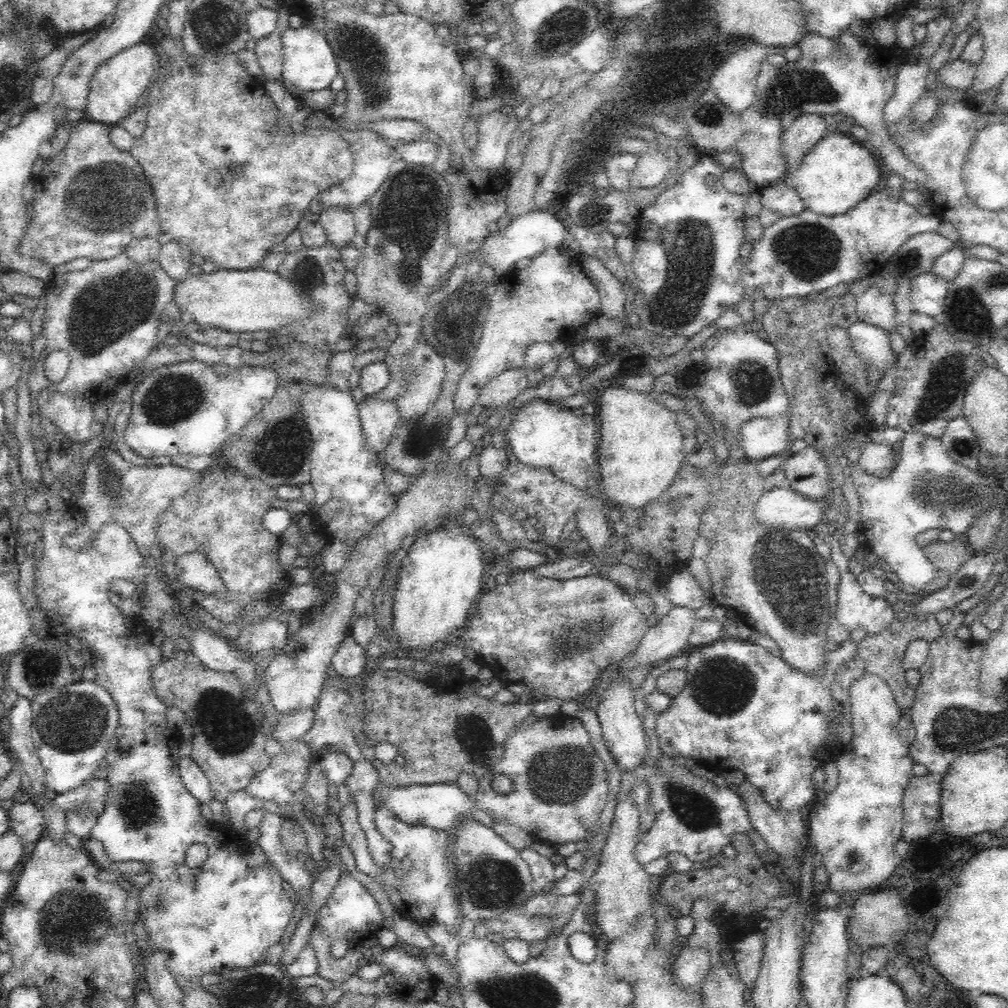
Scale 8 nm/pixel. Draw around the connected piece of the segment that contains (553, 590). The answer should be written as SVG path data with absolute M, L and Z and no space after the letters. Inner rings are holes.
M512 570L512 572L510 572L510 580L508 580L506 584L498 584L494 590L490 590L490 592L486 592L486 594L480 596L474 614L468 618L466 634L462 634L460 640L464 642L466 648L472 648L472 650L478 654L478 662L480 662L482 666L490 668L490 670L494 672L494 678L498 678L502 684L506 684L506 686L508 686L508 684L524 684L526 690L528 690L530 686L540 686L540 688L544 688L544 694L538 694L538 696L532 698L532 700L536 700L536 702L544 702L544 700L548 700L548 698L560 698L560 700L568 702L568 700L584 700L584 698L590 696L592 692L598 692L598 690L600 690L600 686L598 686L598 676L600 676L610 664L618 664L618 662L622 662L628 654L632 654L632 652L638 648L638 644L642 642L644 634L652 628L652 626L648 624L646 618L648 618L646 614L640 614L640 612L638 612L638 608L636 608L636 604L634 604L634 598L632 598L626 590L618 588L618 584L612 582L610 578L606 578L604 574L598 574L598 572L596 572L596 574L590 574L590 576L584 576L584 578L572 578L572 580L560 582L560 580L552 580L552 578L540 578L540 576L536 576L532 570L530 570L530 572L526 572L526 570Z

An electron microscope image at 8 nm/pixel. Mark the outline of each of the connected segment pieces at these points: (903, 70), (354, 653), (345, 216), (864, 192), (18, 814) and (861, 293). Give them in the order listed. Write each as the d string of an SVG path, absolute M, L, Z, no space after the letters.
M920 60L918 64L898 64L898 76L896 76L896 90L892 100L884 106L884 120L886 124L900 122L904 116L912 114L912 106L916 100L926 92L926 84L930 78L930 60Z
M352 634L340 644L338 652L332 658L332 666L344 680L362 680L362 674L366 674L366 662L368 654L366 650L354 640Z
M330 208L320 210L320 224L326 230L326 238L336 248L346 248L352 244L352 238L356 236L356 222L354 222L354 210L344 208Z
M802 114L796 118L782 136L782 146L788 158L788 172L782 176L784 182L792 182L794 190L798 190L804 200L804 208L814 214L826 216L842 216L870 194L884 176L882 168L872 158L872 152L860 146L854 136L846 134L830 134L826 136L826 122L820 114Z
M14 802L14 806L8 810L10 814L10 832L20 838L24 854L30 854L30 846L36 844L46 832L44 812L36 806L36 802Z
M878 286L858 290L858 308L856 316L860 322L878 326L884 332L892 332L898 328L898 310L892 296L882 294Z

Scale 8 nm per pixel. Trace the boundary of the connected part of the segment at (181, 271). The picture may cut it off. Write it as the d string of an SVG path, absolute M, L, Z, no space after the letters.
M168 242L162 246L160 256L158 256L158 264L162 266L162 270L174 280L180 282L186 274L190 274L192 268L192 250L188 246L182 246L178 242Z

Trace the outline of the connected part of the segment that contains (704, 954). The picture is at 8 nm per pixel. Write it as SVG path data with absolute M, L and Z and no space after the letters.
M686 946L684 950L678 950L676 962L674 962L674 976L682 986L686 988L696 988L704 982L704 976L712 970L712 960L710 960L710 950L704 946Z

